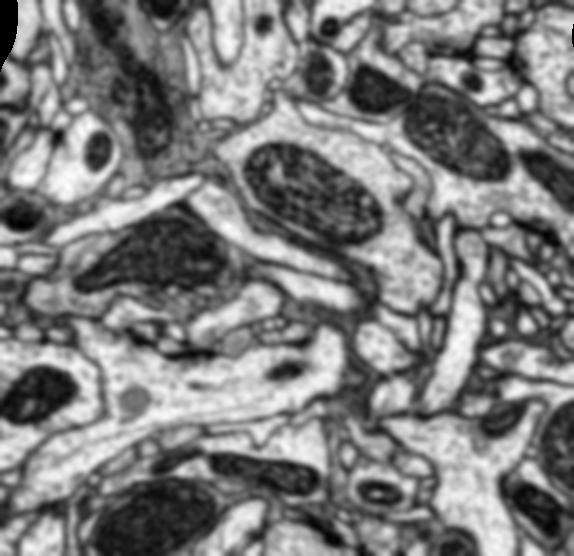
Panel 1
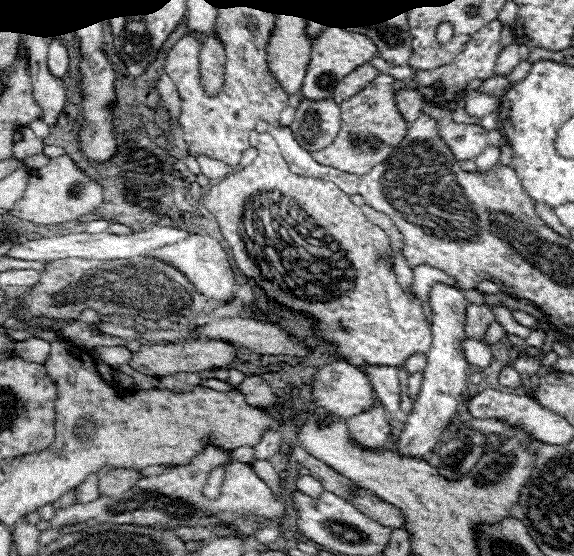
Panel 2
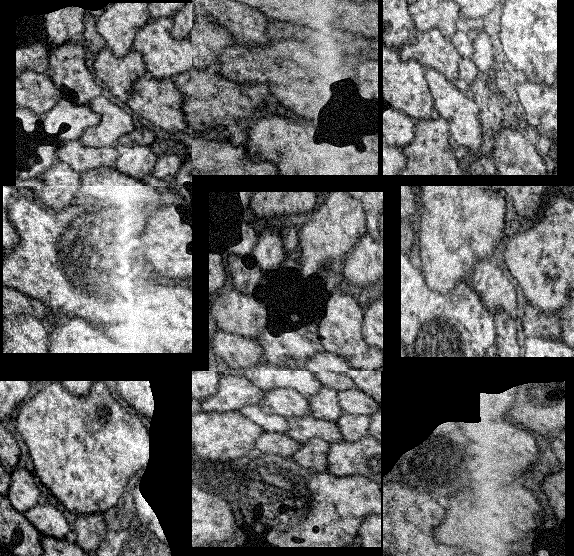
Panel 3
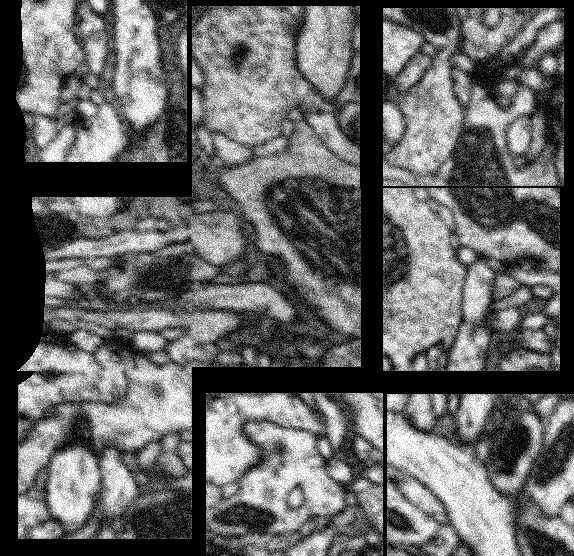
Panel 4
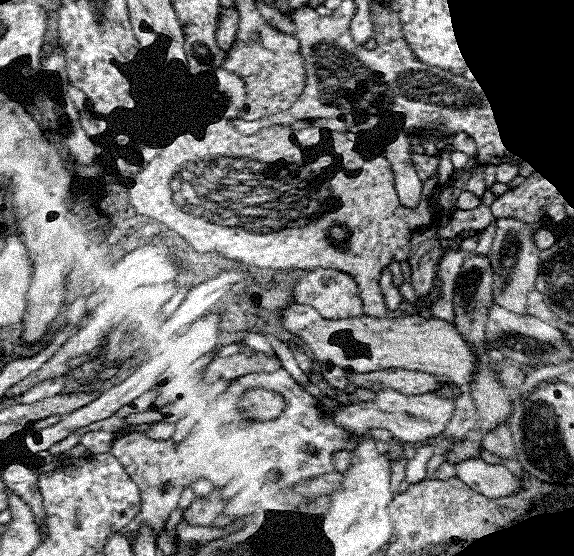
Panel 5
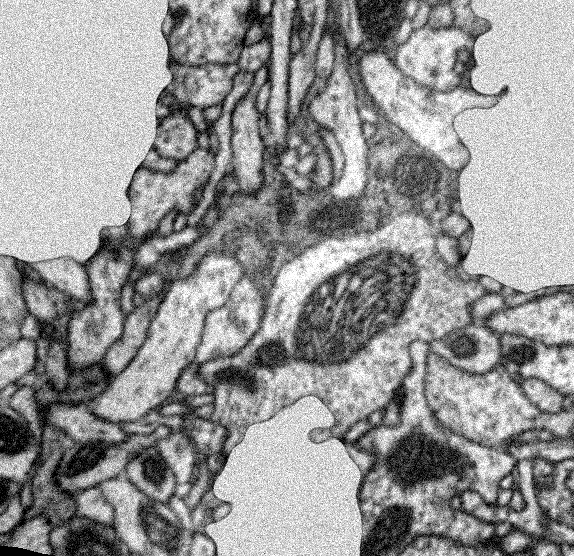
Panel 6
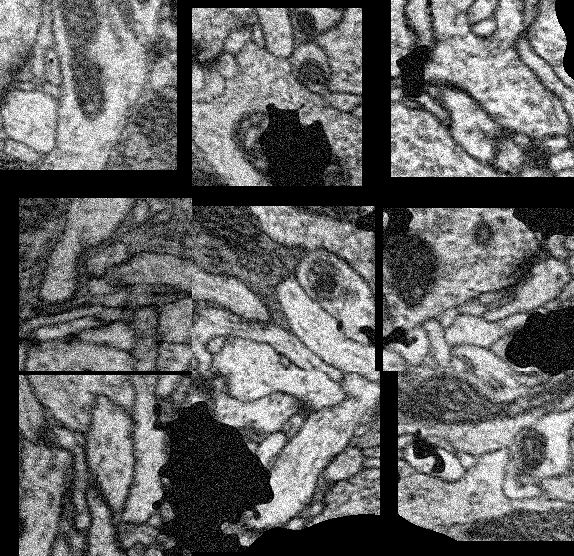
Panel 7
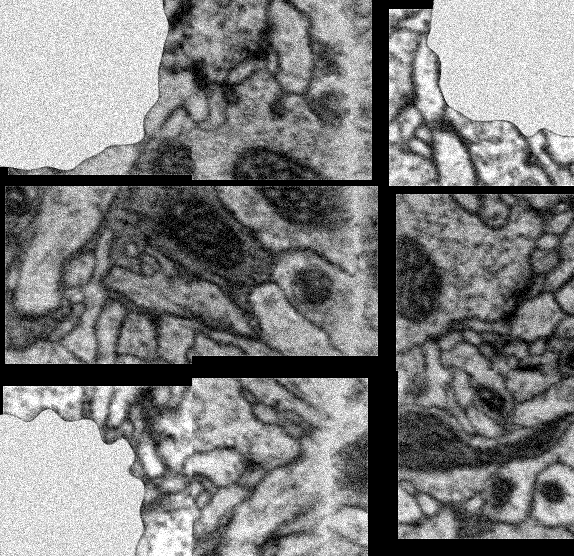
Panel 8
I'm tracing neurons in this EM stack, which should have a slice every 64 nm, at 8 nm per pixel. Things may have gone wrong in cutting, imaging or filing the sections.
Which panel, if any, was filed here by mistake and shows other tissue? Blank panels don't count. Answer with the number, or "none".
3

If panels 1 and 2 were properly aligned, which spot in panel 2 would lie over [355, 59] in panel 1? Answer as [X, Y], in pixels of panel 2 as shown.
[351, 108]

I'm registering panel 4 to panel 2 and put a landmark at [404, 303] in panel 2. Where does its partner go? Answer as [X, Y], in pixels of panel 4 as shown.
[444, 287]

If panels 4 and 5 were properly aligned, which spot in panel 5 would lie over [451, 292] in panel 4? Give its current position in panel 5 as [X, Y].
[387, 194]

